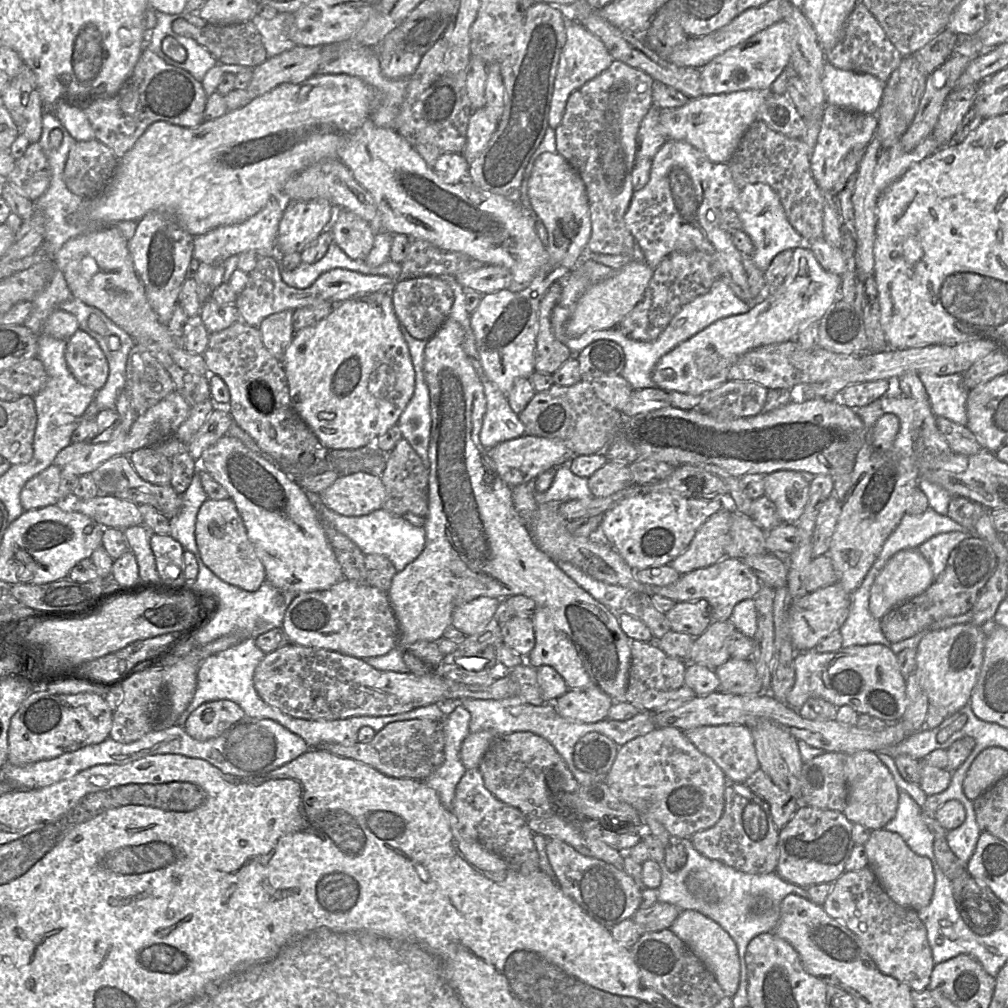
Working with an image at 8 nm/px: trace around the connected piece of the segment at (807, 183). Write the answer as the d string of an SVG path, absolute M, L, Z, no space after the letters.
M755 121L727 164L738 187L754 183L769 185L778 195L788 221L806 241L824 238L826 195L812 175L811 150L801 139L787 137L765 123Z

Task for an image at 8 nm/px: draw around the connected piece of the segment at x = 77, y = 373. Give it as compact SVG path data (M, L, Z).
M78 329L67 341L65 350L67 366L82 385L99 390L109 375L105 353L98 342L85 331Z

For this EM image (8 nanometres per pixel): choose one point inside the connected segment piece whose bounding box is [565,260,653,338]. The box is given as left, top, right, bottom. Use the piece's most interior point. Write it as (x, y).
(603, 305)

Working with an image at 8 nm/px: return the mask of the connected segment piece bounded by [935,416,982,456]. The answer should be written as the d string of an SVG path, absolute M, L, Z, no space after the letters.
M936 416L935 422L953 453L972 456L982 450L974 434L966 426L956 424L940 416Z

